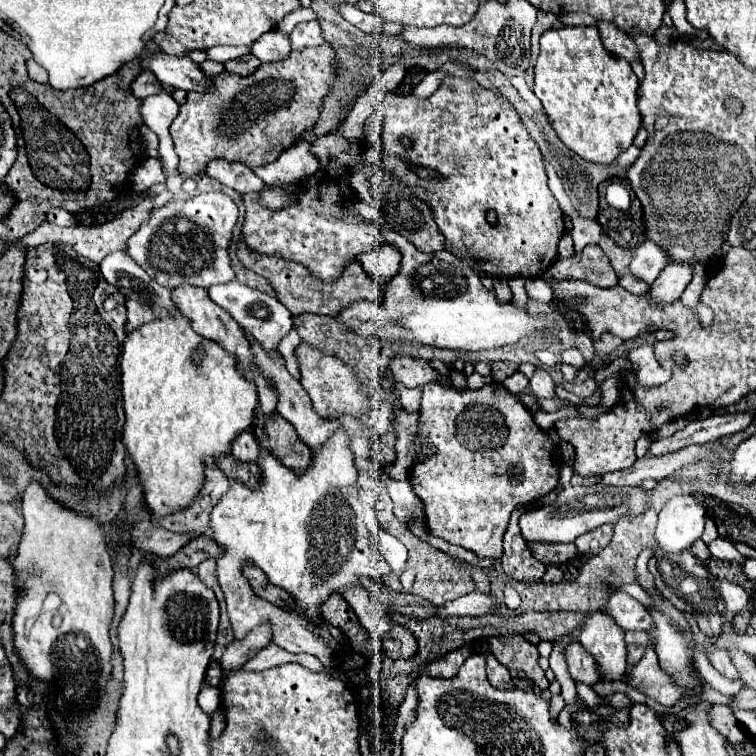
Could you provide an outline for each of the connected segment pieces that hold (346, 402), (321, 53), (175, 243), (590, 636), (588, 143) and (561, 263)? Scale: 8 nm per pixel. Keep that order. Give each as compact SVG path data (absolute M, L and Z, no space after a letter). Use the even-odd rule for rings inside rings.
M301 342L297 346L297 360L299 360L299 370L301 370L301 386L305 392L311 396L313 408L319 416L331 420L341 414L349 414L355 418L365 416L373 406L369 400L369 390L367 384L357 376L355 368L347 366L343 360L331 354L323 354L321 350Z
M323 44L317 48L291 52L279 64L261 64L251 76L235 76L229 72L221 72L211 78L211 92L189 92L187 102L181 106L177 118L169 126L175 152L179 156L177 170L187 176L203 174L203 168L207 168L209 160L213 158L237 160L249 167L261 166L275 160L279 152L295 144L295 140L299 140L301 134L315 124L319 116L321 98L331 88L333 64L335 52L331 44Z
M205 192L189 200L171 200L167 206L155 208L135 236L127 240L127 252L151 278L167 288L177 288L179 284L209 288L213 284L231 282L235 280L235 272L227 250L237 218L237 204L223 192Z
M601 612L587 614L579 642L595 658L599 676L605 682L621 680L627 670L623 636L623 630L609 616Z
M563 26L557 30L547 30L541 36L541 52L535 64L533 92L541 100L557 136L583 160L595 164L611 164L623 150L631 146L641 126L641 114L637 110L637 88L639 82L631 66L605 50L597 26Z
M597 244L583 248L583 252L573 254L571 258L557 258L549 268L549 272L555 280L575 278L601 288L611 288L619 284L615 270L611 268L607 256Z

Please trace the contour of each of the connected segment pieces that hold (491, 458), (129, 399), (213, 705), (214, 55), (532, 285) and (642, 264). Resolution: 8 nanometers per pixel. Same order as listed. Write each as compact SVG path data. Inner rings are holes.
M439 382L425 384L417 436L425 446L437 448L435 454L417 462L409 476L415 494L423 500L429 530L451 544L473 550L481 558L499 560L511 512L519 506L537 502L559 482L559 460L551 444L553 440L533 422L531 412L513 394L509 394L501 382L495 382L495 394L491 384L479 390L455 390L453 386Z
M181 314L155 318L127 336L121 358L121 384L123 410L127 418L121 442L135 464L139 484L143 488L143 502L155 518L179 512L187 508L191 500L195 500L199 488L203 488L203 480L207 480L205 458L229 454L233 440L251 426L257 408L255 384L237 372L235 358L229 352L225 352L219 344L195 334L189 320Z
M203 684L199 692L199 706L207 716L213 716L215 710L219 708L219 688Z
M215 46L206 51L207 58L213 62L227 62L231 58L237 58L241 54L250 54L249 46Z
M535 278L535 280L527 280L525 290L529 294L529 298L541 300L541 302L551 302L553 300L553 292L549 288L549 284L543 278Z
M647 240L635 250L627 272L633 274L637 280L651 284L659 276L659 272L667 266L667 262L669 262L667 252L663 252L655 242Z

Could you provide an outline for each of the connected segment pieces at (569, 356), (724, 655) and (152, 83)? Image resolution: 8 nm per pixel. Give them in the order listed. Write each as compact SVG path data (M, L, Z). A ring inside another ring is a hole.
M565 350L565 352L561 354L561 362L565 362L565 364L571 364L571 366L575 366L575 368L581 368L581 366L585 366L585 360L583 360L583 356L579 356L579 352L575 352L575 350Z
M709 652L709 662L721 672L725 674L727 678L739 678L733 662L731 662L731 656L729 652Z
M143 72L133 84L131 84L131 90L135 92L135 96L139 98L139 100L143 100L143 98L147 98L147 96L151 96L151 94L155 94L155 92L163 92L163 84L151 74L151 72Z

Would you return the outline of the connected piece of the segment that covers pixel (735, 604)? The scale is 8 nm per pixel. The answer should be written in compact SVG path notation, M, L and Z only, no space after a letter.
M717 580L719 588L723 588L723 598L727 602L727 608L733 612L741 612L749 604L749 594L743 586L729 582L729 580Z

